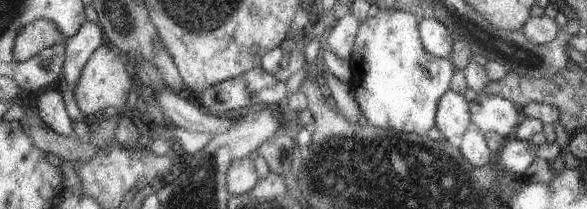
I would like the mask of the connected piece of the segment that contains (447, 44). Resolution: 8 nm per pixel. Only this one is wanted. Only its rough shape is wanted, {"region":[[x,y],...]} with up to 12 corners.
{"region":[[421,17],[420,44],[427,53],[448,58],[453,35],[436,19]]}

